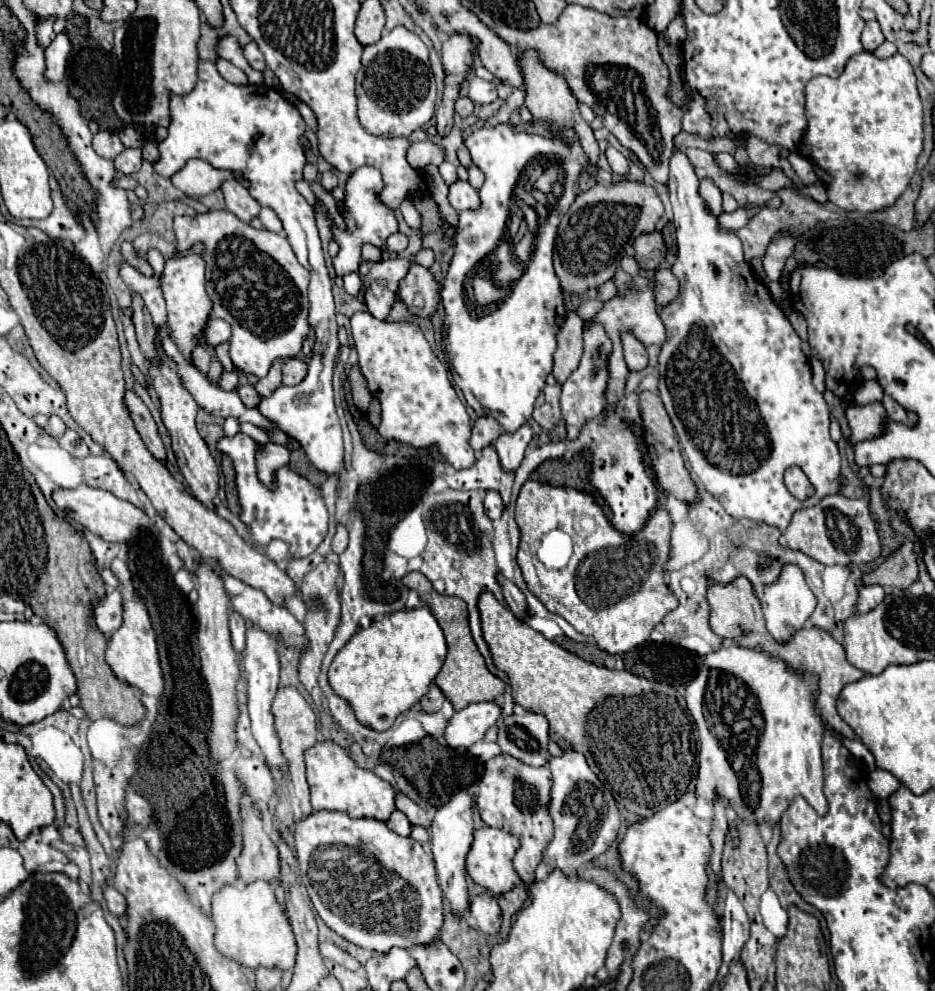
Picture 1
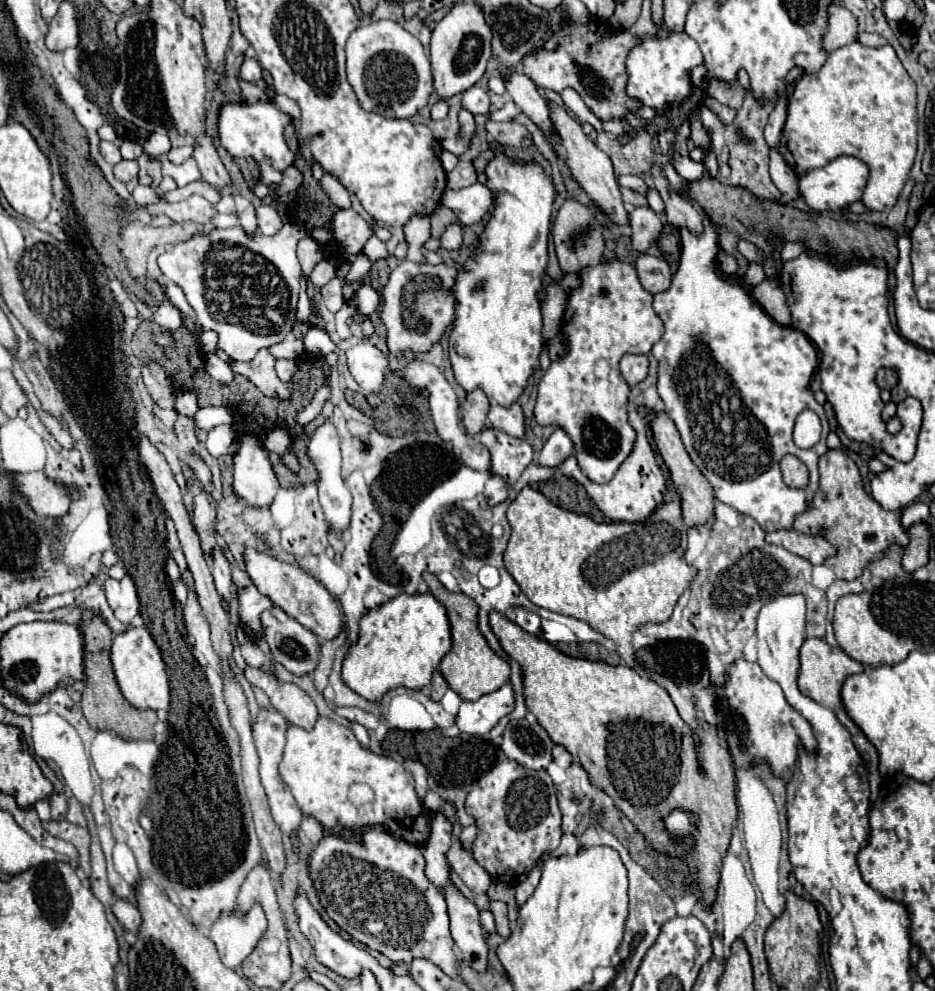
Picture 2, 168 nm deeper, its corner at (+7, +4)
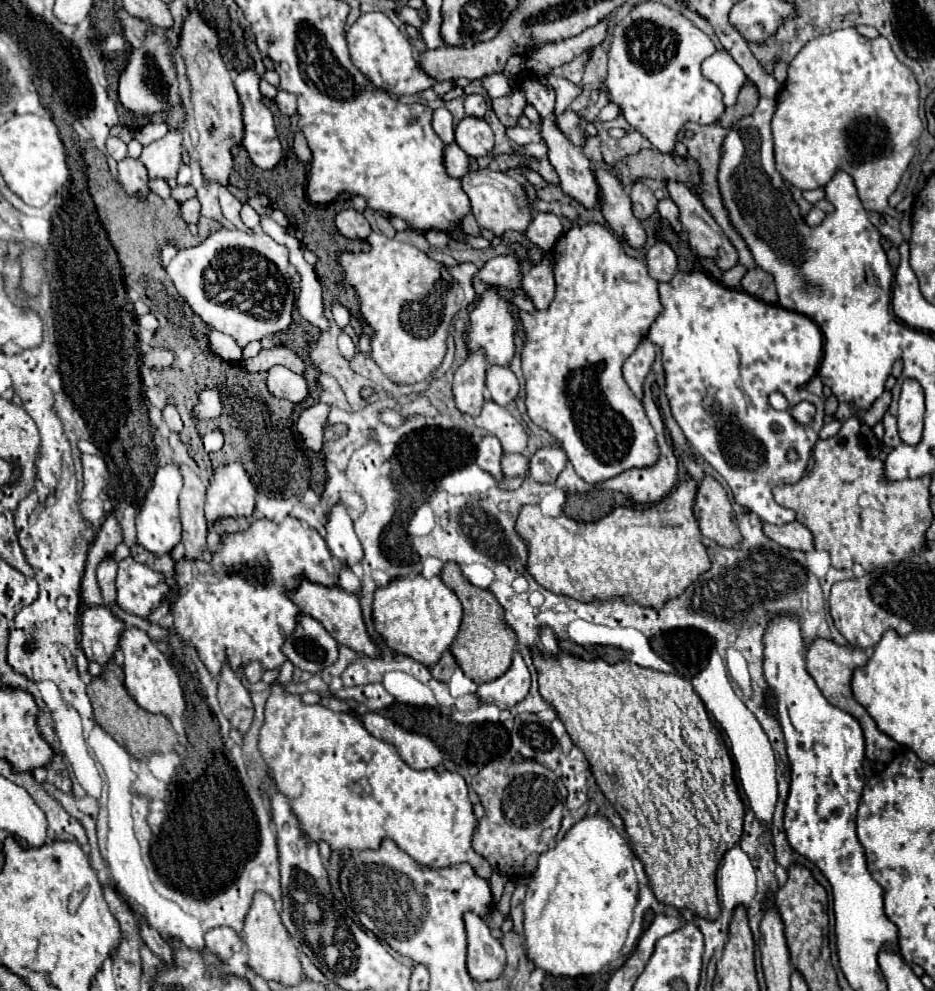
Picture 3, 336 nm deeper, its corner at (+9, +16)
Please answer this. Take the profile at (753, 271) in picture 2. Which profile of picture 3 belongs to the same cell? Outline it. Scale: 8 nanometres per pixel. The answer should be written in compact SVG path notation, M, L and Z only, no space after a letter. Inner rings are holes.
M737 264L735 268L727 270L727 272L721 276L721 284L723 284L723 286L727 286L727 288L739 288L741 278L743 278L743 274L745 274L745 272L747 272L747 270L745 270L741 264Z

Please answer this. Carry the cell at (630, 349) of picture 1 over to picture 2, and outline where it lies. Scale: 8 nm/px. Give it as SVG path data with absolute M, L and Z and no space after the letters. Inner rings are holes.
M625 354L621 358L621 374L631 386L635 386L647 376L647 368L649 368L649 360L643 354Z

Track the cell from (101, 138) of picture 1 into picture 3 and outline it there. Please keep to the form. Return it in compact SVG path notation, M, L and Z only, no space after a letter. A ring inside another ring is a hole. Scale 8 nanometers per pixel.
M109 136L109 140L107 140L107 152L109 152L109 156L111 156L113 160L119 162L119 160L127 158L127 144L121 142L119 138Z

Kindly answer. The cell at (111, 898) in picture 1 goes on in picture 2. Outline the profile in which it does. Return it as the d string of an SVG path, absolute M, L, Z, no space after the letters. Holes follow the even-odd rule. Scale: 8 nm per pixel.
M115 898L113 900L113 906L111 906L115 918L127 928L131 930L133 934L137 932L139 924L141 924L141 914L137 910L137 906L133 906L129 900L123 900L123 898Z

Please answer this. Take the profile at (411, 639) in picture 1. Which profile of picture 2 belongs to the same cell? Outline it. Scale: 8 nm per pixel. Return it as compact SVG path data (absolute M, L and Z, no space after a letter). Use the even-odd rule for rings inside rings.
M399 594L397 598L385 602L373 612L367 612L359 620L359 638L349 646L349 652L343 658L341 680L359 696L369 702L381 700L389 690L395 688L411 688L421 690L429 686L433 670L439 666L441 658L451 648L451 628L447 620L445 608L431 594Z

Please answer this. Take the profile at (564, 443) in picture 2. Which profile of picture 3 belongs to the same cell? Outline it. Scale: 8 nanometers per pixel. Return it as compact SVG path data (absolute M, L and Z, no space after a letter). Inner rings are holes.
M561 446L539 448L529 462L529 476L539 484L553 484L567 464L567 456Z

